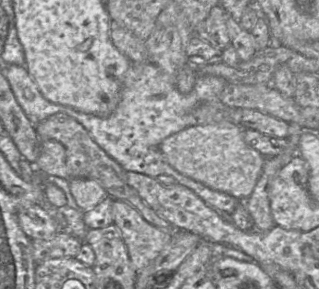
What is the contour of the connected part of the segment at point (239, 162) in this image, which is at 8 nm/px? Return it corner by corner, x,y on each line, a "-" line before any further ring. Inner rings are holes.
231,122
187,127
163,140
158,150
180,174
239,200
251,195
265,159
245,143
242,127

